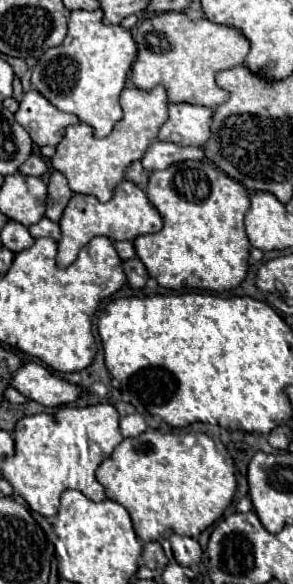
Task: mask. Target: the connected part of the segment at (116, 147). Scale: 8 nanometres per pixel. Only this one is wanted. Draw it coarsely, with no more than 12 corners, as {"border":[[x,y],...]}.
{"border":[[162,86],[124,88],[106,138],[66,128],[50,164],[72,192],[112,198],[166,122]]}

